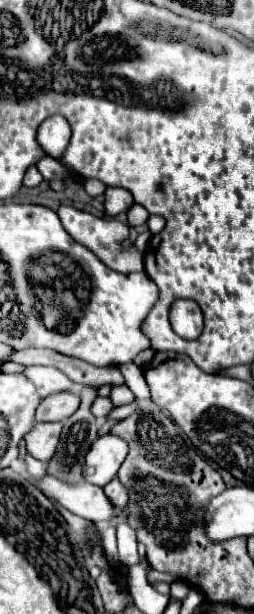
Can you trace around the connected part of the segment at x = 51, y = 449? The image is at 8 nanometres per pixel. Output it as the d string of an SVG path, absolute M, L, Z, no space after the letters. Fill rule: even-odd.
M36 423L34 429L26 435L28 453L46 463L48 457L56 453L60 431L62 431L62 423Z

